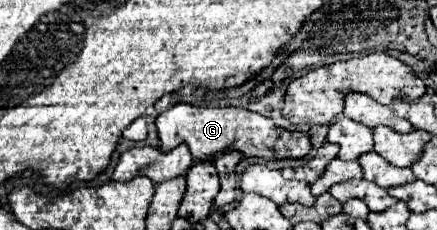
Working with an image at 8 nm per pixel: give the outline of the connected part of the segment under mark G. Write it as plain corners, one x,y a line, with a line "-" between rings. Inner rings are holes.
175,103
157,117
161,149
171,151
179,143
187,143
195,159
213,159
217,153
233,147
245,157
261,159
301,159
311,151
311,137
301,131
277,127
273,119
253,113
243,107
203,107
191,103

